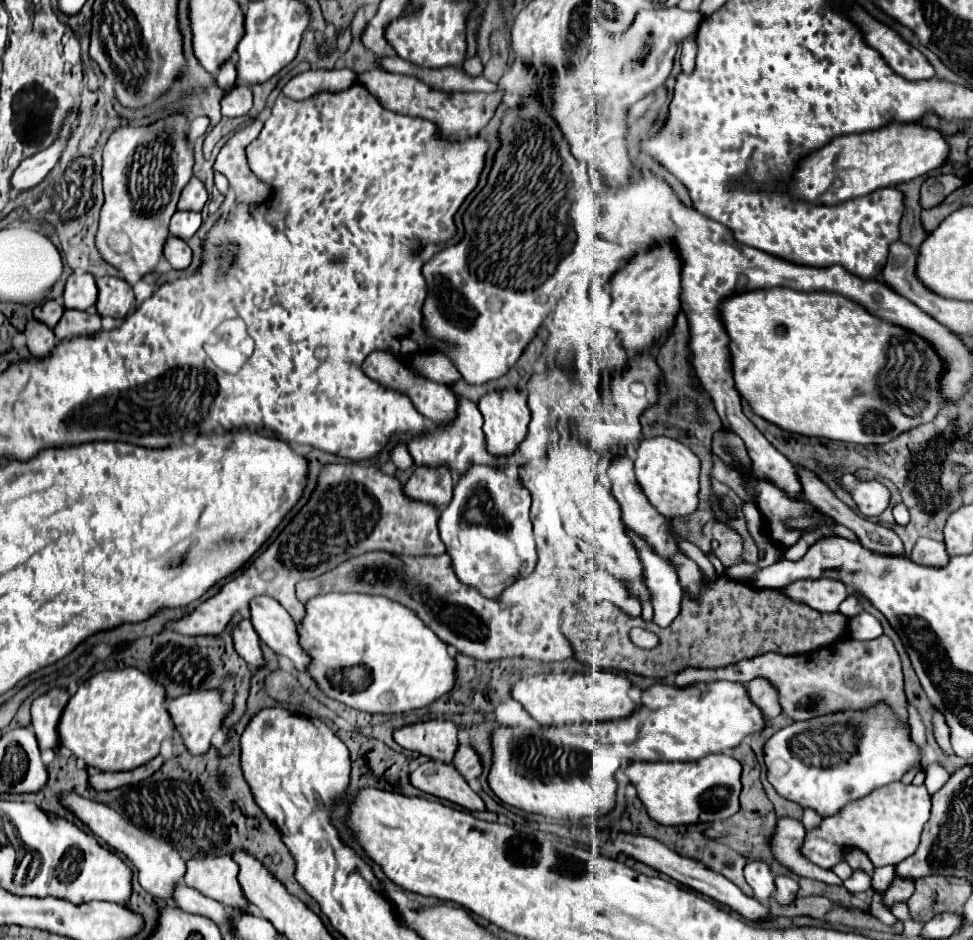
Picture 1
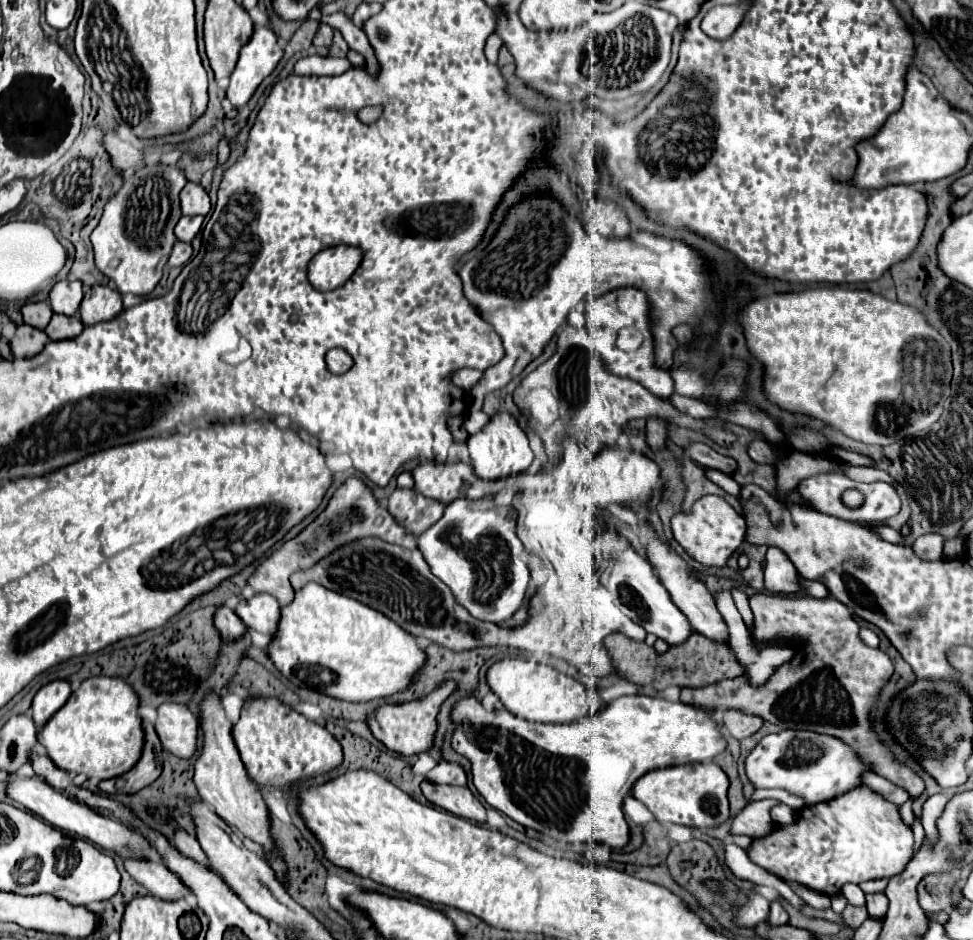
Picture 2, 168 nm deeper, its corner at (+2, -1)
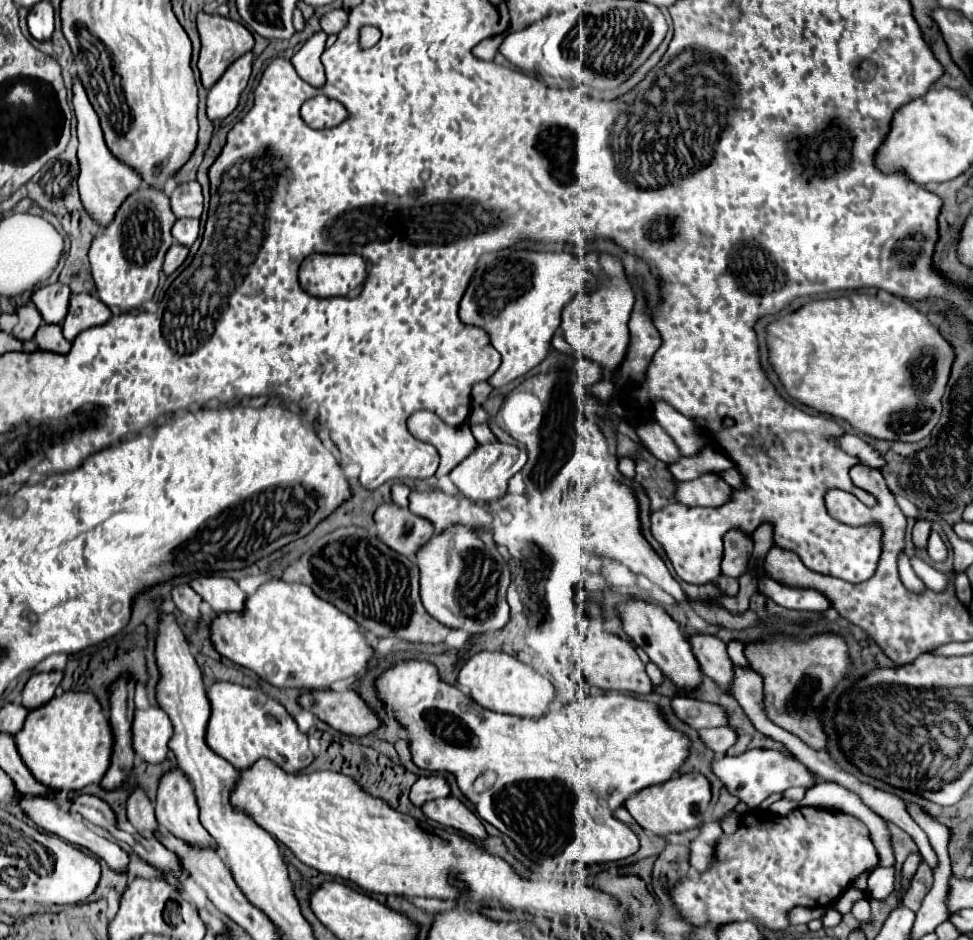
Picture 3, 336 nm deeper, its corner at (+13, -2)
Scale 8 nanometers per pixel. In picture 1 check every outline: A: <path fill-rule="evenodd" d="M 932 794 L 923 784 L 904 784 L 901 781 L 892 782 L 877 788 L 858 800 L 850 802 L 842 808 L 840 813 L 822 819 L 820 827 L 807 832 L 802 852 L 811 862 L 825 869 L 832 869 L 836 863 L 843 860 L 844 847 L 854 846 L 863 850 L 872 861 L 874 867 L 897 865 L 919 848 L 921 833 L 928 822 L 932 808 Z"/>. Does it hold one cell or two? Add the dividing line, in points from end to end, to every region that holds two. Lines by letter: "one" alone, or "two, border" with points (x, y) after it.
A: one

